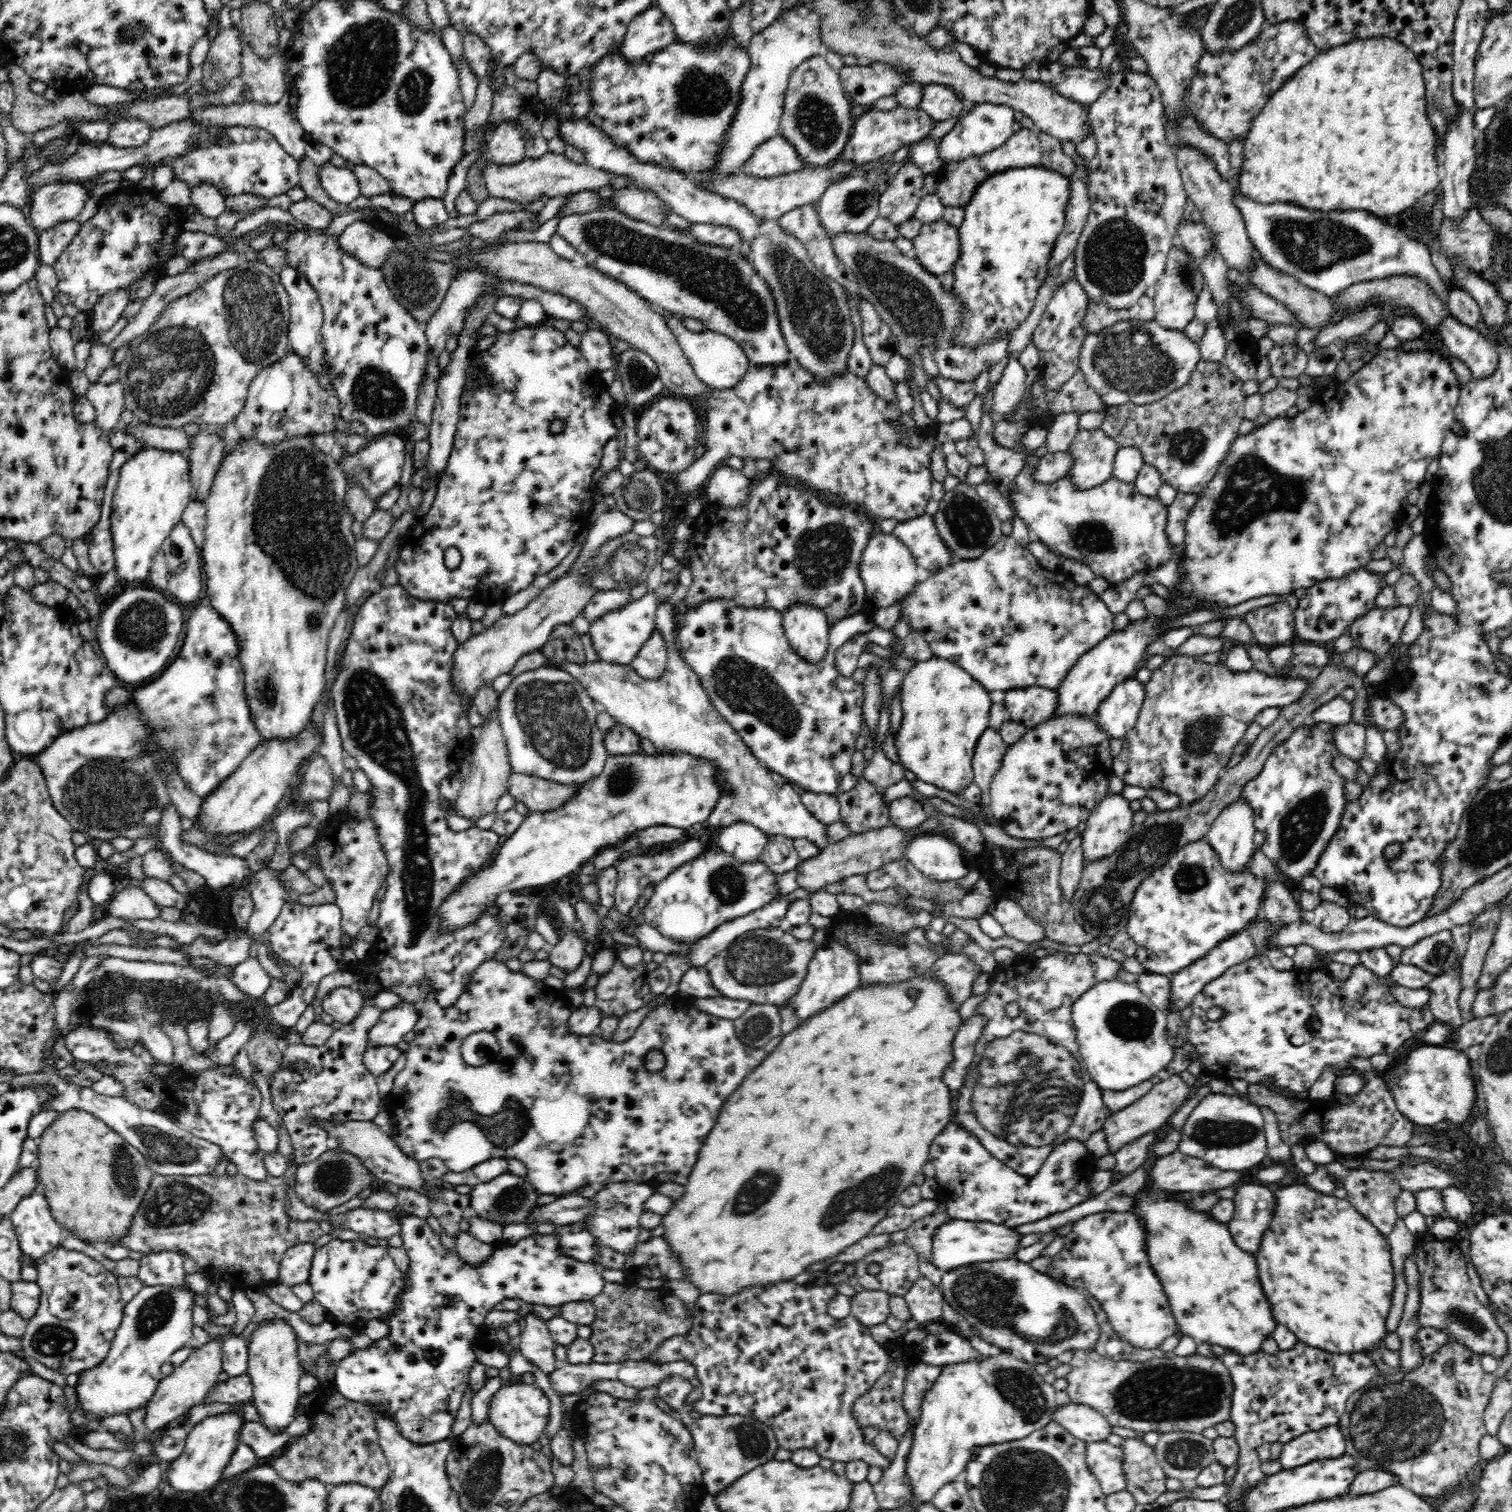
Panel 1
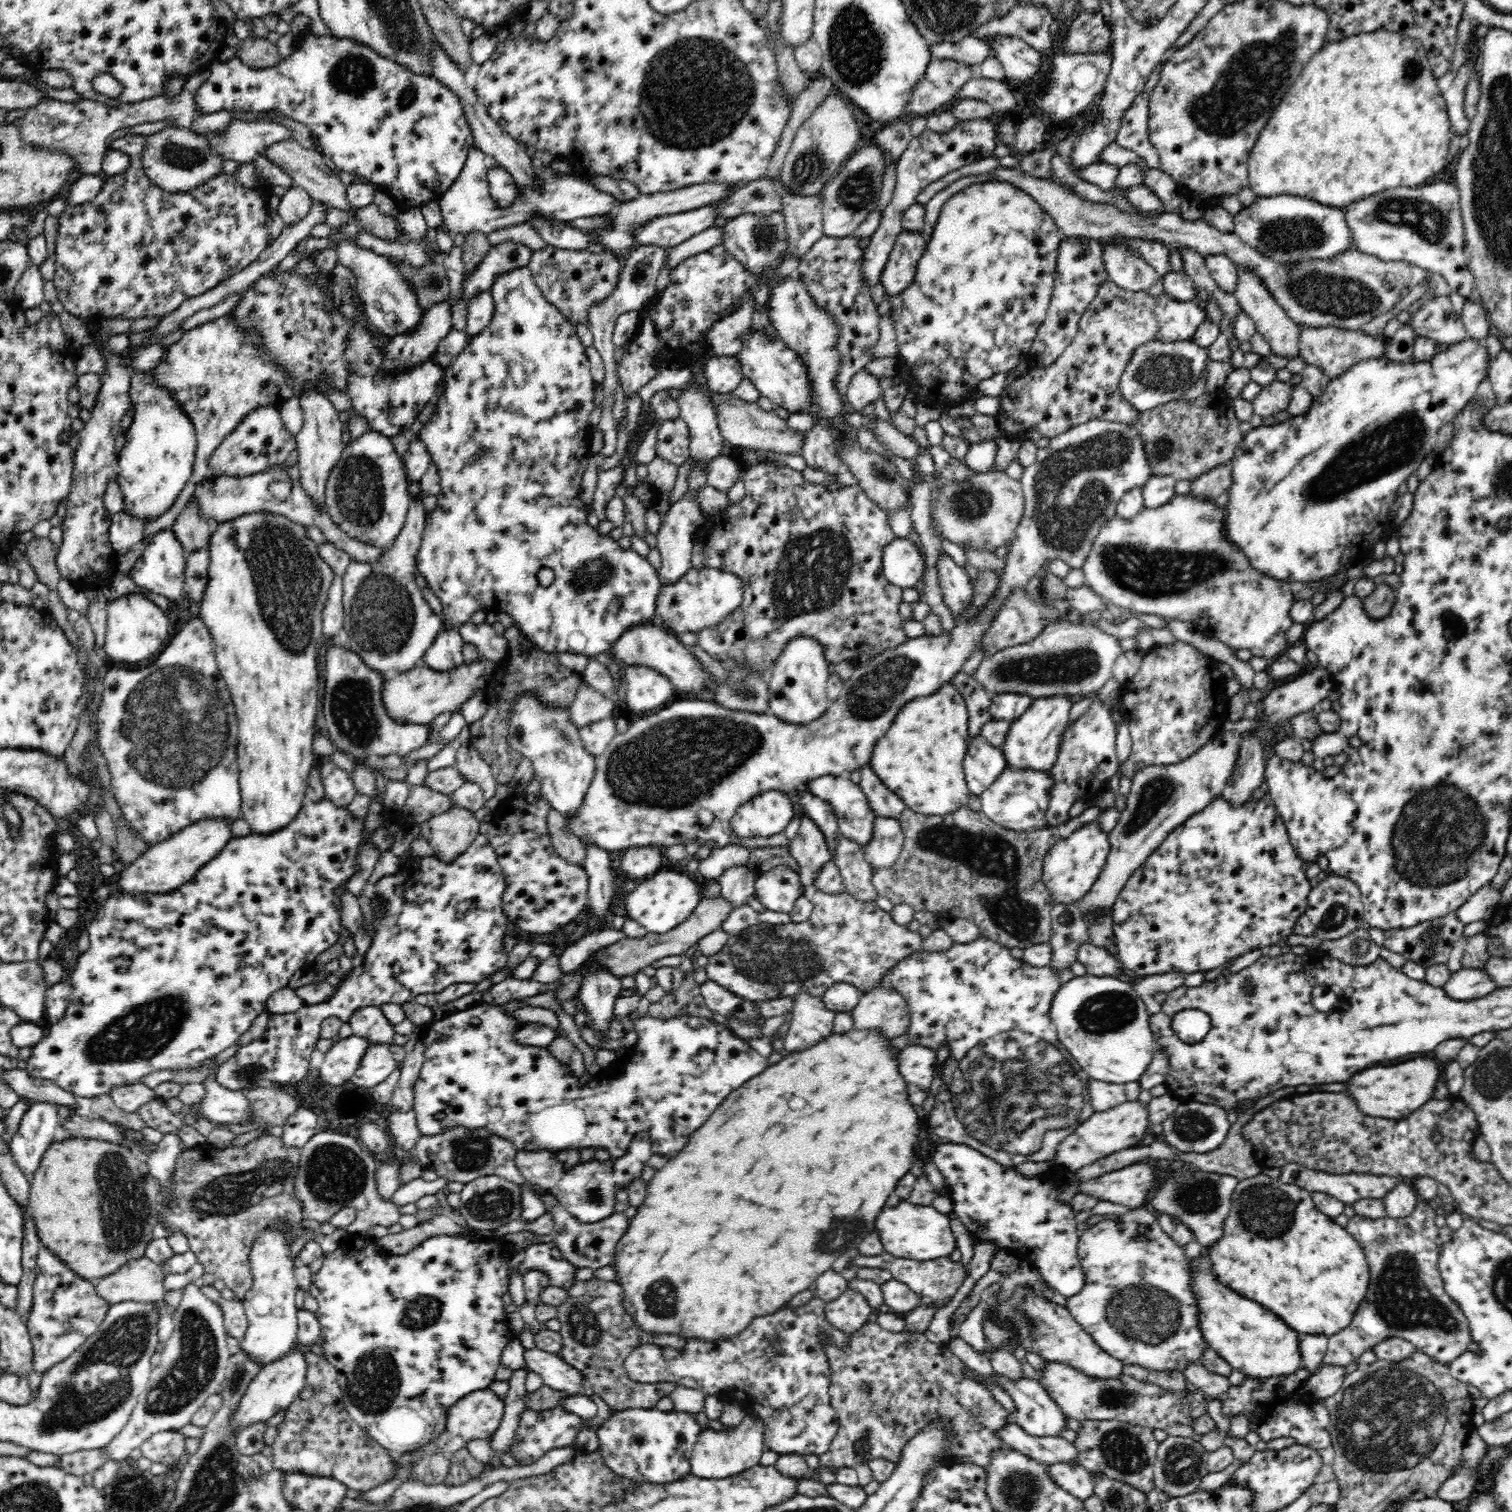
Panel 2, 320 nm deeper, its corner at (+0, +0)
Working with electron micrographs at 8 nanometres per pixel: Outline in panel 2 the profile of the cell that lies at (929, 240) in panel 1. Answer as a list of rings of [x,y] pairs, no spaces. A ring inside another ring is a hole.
[[[902,231],[898,234],[888,256],[888,262],[880,274],[879,282],[886,296],[892,297],[908,288],[924,248],[926,238],[920,231]]]

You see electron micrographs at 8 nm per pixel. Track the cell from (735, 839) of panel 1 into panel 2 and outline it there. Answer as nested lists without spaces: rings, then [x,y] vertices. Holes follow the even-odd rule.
[[[748,866],[728,867],[718,878],[721,896],[734,907],[747,905],[754,896],[754,880],[756,872]]]

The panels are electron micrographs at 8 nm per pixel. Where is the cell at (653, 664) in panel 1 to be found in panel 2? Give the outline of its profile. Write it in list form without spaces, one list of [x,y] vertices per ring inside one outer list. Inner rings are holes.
[[[628,665],[624,670],[624,684],[625,704],[631,717],[649,714],[653,709],[659,710],[670,703],[668,698],[675,695],[670,679],[650,667]]]

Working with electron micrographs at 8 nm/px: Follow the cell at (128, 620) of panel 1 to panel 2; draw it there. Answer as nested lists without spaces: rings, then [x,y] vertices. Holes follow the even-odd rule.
[[[131,593],[109,602],[103,649],[111,661],[140,662],[144,658],[154,658],[170,637],[168,617],[143,593]]]

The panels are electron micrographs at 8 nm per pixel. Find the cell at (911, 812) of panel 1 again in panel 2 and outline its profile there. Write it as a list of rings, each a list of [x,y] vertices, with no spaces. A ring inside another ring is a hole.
[[[875,817],[873,836],[862,846],[864,859],[873,870],[889,869],[899,860],[905,840],[899,819]]]

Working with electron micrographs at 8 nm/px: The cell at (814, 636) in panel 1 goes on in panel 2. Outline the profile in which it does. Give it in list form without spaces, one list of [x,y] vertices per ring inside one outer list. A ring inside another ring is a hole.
[[[808,637],[790,640],[767,675],[770,694],[768,714],[790,724],[807,725],[818,720],[831,705],[827,698],[829,663],[824,656],[824,647],[816,640]]]

